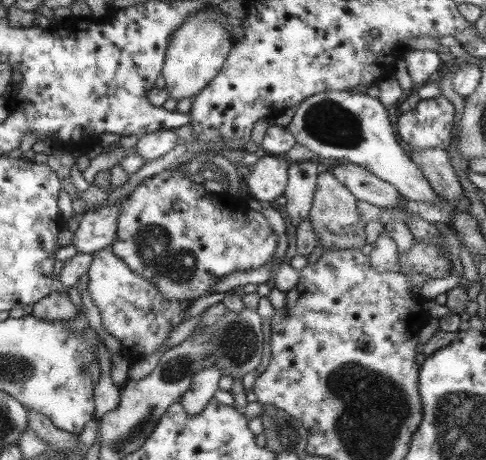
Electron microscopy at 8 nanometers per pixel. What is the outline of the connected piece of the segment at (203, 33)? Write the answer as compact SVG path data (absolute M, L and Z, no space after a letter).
M201 9L189 15L185 22L175 28L165 48L165 58L160 75L165 79L168 98L175 100L188 100L194 98L203 88L221 71L227 53L231 51L233 38L223 28L226 16L216 15L211 11Z

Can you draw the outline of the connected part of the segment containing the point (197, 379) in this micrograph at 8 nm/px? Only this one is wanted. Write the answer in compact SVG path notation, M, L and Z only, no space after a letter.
M211 363L208 368L198 370L193 376L189 386L180 396L180 403L189 416L199 414L203 407L213 401L217 392L217 380L221 378L218 366Z

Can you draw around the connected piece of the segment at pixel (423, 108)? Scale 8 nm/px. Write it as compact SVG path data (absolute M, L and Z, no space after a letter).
M443 96L420 100L413 109L398 114L397 136L411 149L448 148L455 108Z

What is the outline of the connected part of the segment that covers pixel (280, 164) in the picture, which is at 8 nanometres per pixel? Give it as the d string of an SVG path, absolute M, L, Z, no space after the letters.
M265 155L255 162L254 170L245 174L247 194L262 204L274 204L275 198L284 194L289 160L284 156Z

